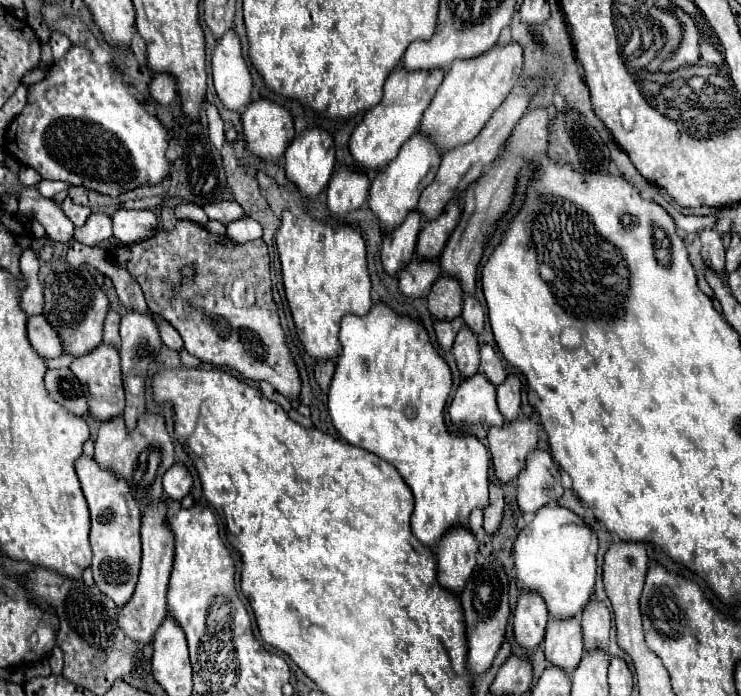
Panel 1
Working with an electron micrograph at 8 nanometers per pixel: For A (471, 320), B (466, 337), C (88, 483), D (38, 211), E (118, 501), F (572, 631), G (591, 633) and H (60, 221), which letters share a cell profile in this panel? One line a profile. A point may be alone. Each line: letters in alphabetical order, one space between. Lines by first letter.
A
B
C E
D H
F
G

